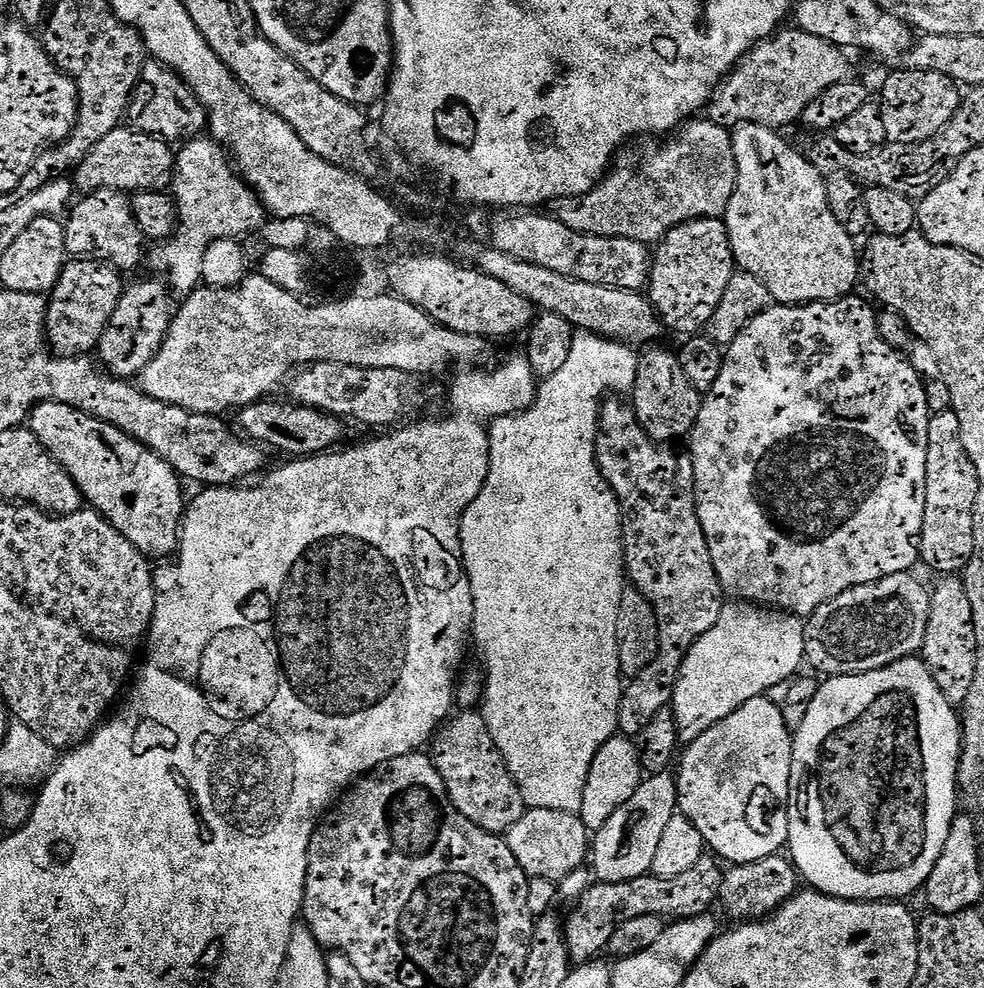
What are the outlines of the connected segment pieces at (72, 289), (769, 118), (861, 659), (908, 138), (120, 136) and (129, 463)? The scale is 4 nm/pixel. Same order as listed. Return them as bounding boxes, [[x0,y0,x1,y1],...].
[[44,258,126,358],[707,26,853,130],[804,572,931,678],[879,68,961,145],[74,126,176,194],[26,400,186,558]]

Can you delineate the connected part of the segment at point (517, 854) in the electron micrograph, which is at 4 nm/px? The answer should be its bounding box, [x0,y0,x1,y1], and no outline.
[506,808,590,881]

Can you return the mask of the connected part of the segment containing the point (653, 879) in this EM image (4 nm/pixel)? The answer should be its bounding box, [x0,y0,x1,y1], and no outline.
[563,854,722,966]

